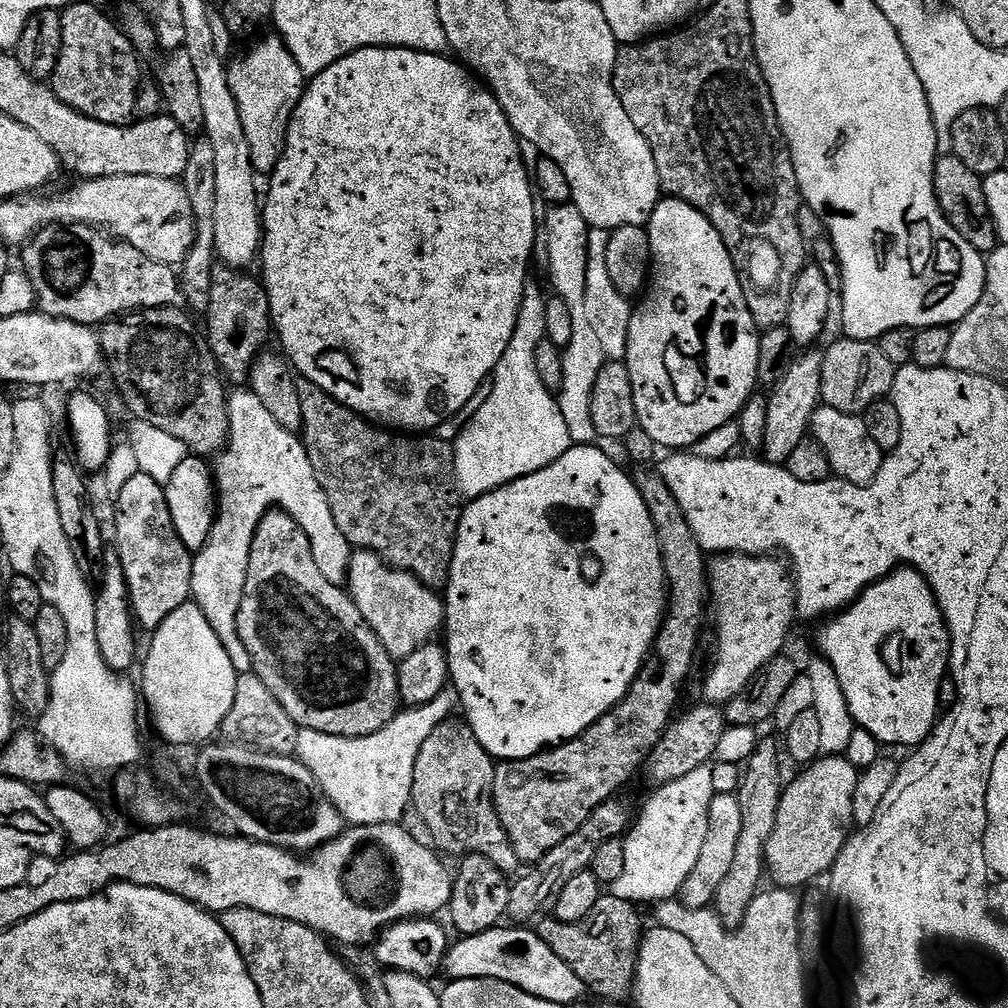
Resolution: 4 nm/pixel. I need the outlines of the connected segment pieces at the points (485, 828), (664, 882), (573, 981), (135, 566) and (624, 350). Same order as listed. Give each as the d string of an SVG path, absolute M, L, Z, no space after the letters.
M460 718L444 720L436 727L434 734L430 734L426 742L422 742L422 750L418 750L418 762L414 762L411 807L414 812L416 808L421 822L428 827L428 832L432 835L431 843L441 853L449 852L450 855L456 856L455 858L485 856L490 858L490 862L494 862L494 866L498 866L498 870L502 870L505 876L512 878L521 871L522 865L518 854L514 854L514 846L498 818L496 803L492 800L496 765L497 761L480 745L468 723Z
M705 766L686 774L686 778L678 778L678 782L661 784L655 789L656 793L645 804L644 810L639 811L632 827L623 837L626 846L626 867L622 878L610 886L611 895L622 898L626 902L643 906L655 906L664 900L675 900L680 895L686 878L698 863L698 854L702 851L702 842L706 839L706 822L710 818L710 802L716 795L714 781L710 779L711 767Z
M497 926L486 930L477 936L465 936L457 939L449 947L447 956L442 965L443 975L448 975L449 981L453 980L497 980L506 982L526 994L539 1000L554 1002L557 1006L576 1004L583 996L586 989L582 978L550 950L546 942L542 942L539 931L528 926Z
M142 471L135 474L115 500L118 538L114 551L120 555L126 574L132 615L139 627L141 624L147 630L154 630L167 616L174 614L178 606L189 603L194 556L175 529L165 485L154 482L150 474Z
M571 202L557 204L548 210L548 217L542 220L546 242L550 242L550 262L546 265L546 272L552 283L551 291L566 302L574 321L570 342L562 349L564 361L558 399L573 445L592 446L598 440L592 413L594 382L598 382L606 357L612 362L620 362L627 357L633 305L629 297L622 295L618 286L614 286L606 267L609 229L590 227Z

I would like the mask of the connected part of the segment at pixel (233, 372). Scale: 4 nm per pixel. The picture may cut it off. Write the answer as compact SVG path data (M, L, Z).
M217 263L212 270L212 289L210 290L210 306L206 313L208 328L206 339L214 354L223 379L232 386L244 386L249 383L252 365L257 356L265 351L264 343L268 340L268 332L273 331L272 311L268 301L268 291L263 283L247 271L229 268Z

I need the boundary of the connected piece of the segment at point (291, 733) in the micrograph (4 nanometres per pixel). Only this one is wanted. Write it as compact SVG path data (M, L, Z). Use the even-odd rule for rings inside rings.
M241 672L236 678L234 706L230 706L230 714L226 714L223 735L229 741L258 746L262 752L273 752L279 756L291 756L295 753L300 737L300 729L296 727L294 718L282 708L282 702L270 694L266 682L258 678L256 673Z

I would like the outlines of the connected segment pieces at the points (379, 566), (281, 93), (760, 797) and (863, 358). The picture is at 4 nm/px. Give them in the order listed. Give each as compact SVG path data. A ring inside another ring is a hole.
M353 551L346 588L358 610L362 610L362 618L366 618L382 646L386 646L397 661L433 643L437 639L436 631L445 627L443 599L417 576L411 576L401 568L391 568L373 552Z
M278 34L271 35L265 40L257 39L257 44L241 60L231 61L228 69L230 90L238 102L238 114L242 114L242 130L246 130L246 142L257 174L270 174L278 166L286 146L290 118L306 87L305 74L298 62L294 62L284 39Z
M761 739L759 743L757 743L756 749L754 749L751 756L747 757L746 767L742 772L738 793L740 805L742 806L742 835L738 837L738 846L734 853L734 862L730 865L730 874L722 881L722 886L718 886L718 894L714 901L715 912L720 915L720 921L723 922L729 930L739 928L741 922L744 921L750 902L754 902L754 898L761 891L762 885L760 885L760 879L765 879L766 876L766 865L764 863L766 842L770 842L770 834L774 834L774 822L778 814L780 795L783 794L786 787L784 772L780 769L780 756L782 760L782 748L777 741L775 744L772 740Z
M839 338L829 348L823 349L822 390L820 399L842 414L861 415L868 407L877 404L891 393L897 367L892 365L880 349L879 343L871 340Z

